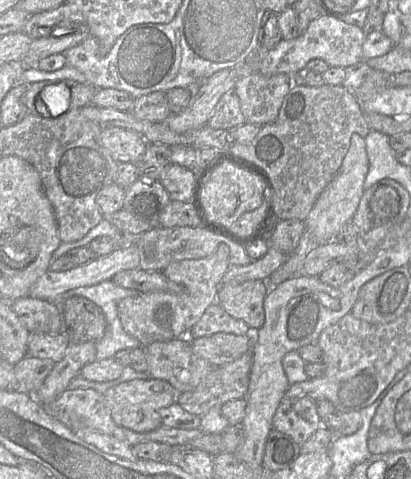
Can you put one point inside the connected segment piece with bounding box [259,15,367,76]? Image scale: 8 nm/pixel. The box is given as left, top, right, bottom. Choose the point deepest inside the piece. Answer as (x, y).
(339, 44)

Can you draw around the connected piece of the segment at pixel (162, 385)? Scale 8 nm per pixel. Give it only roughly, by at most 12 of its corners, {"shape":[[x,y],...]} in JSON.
{"shape":[[167,381],[122,382],[103,395],[117,426],[148,433],[176,403]]}

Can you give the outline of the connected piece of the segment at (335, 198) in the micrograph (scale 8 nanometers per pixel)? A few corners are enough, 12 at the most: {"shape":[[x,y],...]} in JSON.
{"shape":[[353,134],[338,173],[304,221],[318,245],[335,240],[364,193],[369,159]]}

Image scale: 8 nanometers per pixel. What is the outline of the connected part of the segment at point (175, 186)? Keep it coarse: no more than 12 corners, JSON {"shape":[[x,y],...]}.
{"shape":[[170,164],[160,179],[171,200],[190,201],[195,171]]}

